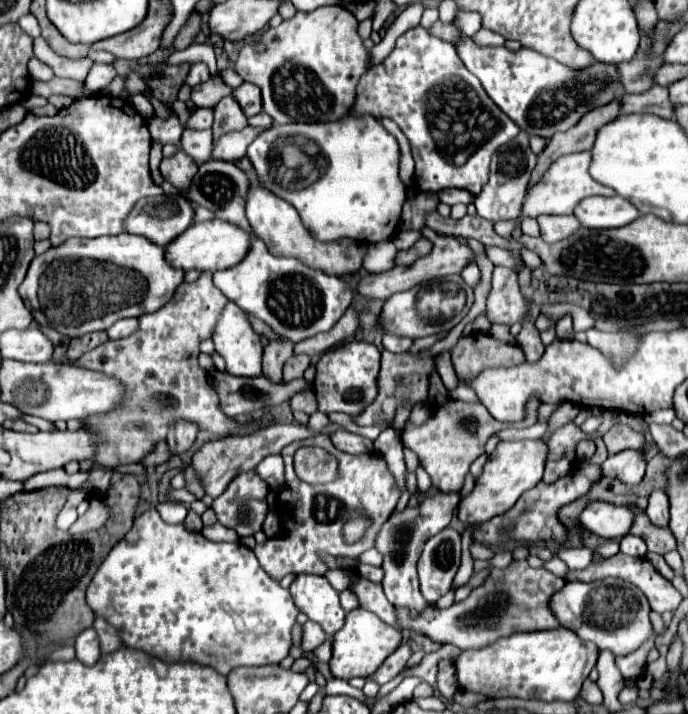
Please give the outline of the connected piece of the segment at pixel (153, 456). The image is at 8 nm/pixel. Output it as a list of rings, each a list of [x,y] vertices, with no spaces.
[[[161,443],[157,449],[153,449],[141,463],[145,467],[151,467],[151,465],[159,465],[159,463],[165,463],[169,459],[169,449],[167,449],[167,443]]]

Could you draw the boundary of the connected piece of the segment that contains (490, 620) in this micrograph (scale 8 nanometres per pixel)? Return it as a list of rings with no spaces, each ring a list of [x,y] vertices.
[[[519,561],[509,565],[507,569],[493,569],[489,579],[471,591],[471,595],[465,601],[453,603],[447,609],[439,609],[437,605],[429,605],[425,607],[425,615],[417,615],[417,619],[413,619],[411,615],[405,615],[405,611],[401,611],[401,607],[395,607],[395,615],[397,615],[397,627],[401,631],[411,631],[415,635],[425,635],[429,637],[433,643],[439,645],[455,645],[461,651],[467,649],[483,649],[491,643],[495,643],[501,637],[509,637],[515,631],[541,631],[541,629],[553,629],[557,627],[557,619],[555,615],[549,611],[549,595],[553,595],[555,591],[559,591],[565,585],[565,579],[555,577],[553,573],[549,573],[547,569],[533,569],[527,565],[527,561]]]

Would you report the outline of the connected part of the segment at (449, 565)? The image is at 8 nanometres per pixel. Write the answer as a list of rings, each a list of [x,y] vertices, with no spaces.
[[[445,527],[425,543],[417,571],[421,595],[425,595],[429,603],[437,603],[437,599],[449,591],[451,581],[459,569],[459,561],[461,535],[453,527]]]

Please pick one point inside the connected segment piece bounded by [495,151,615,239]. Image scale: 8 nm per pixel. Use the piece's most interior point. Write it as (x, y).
(567, 181)

